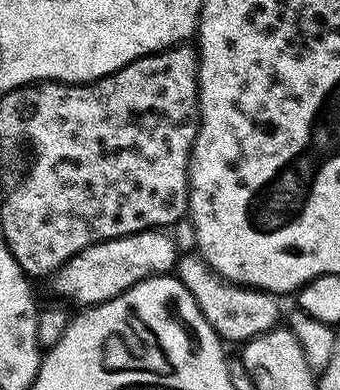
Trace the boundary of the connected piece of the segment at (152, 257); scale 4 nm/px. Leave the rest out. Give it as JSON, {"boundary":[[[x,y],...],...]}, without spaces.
{"boundary":[[[165,229],[145,230],[84,248],[84,252],[72,256],[72,260],[60,267],[52,282],[55,292],[67,298],[62,299],[67,303],[75,302],[78,308],[98,306],[144,280],[169,275],[177,267],[179,257],[178,245]]]}

